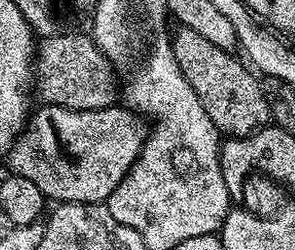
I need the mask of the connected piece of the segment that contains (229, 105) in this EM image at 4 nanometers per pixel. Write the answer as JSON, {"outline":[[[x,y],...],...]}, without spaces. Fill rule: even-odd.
{"outline":[[[178,27],[176,31],[172,35],[172,46],[178,67],[220,135],[243,138],[268,125],[272,119],[271,109],[258,75],[245,62],[237,60],[234,53],[218,48],[192,29]]]}

